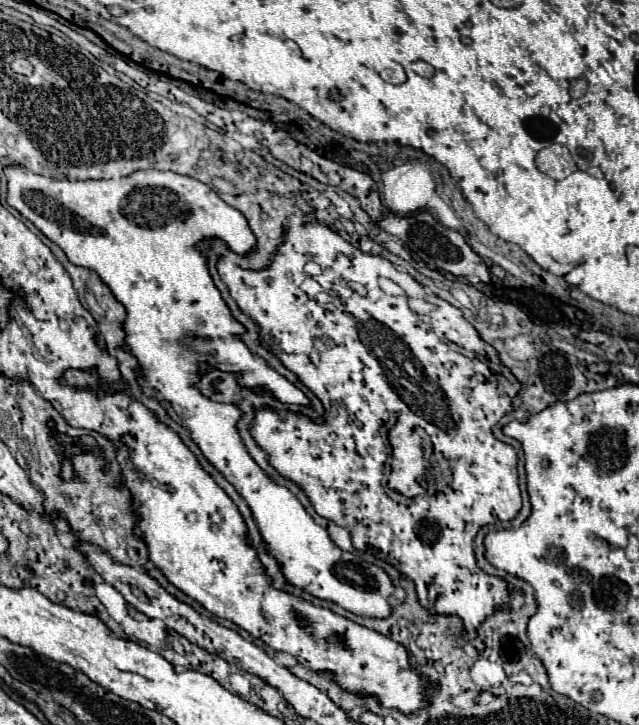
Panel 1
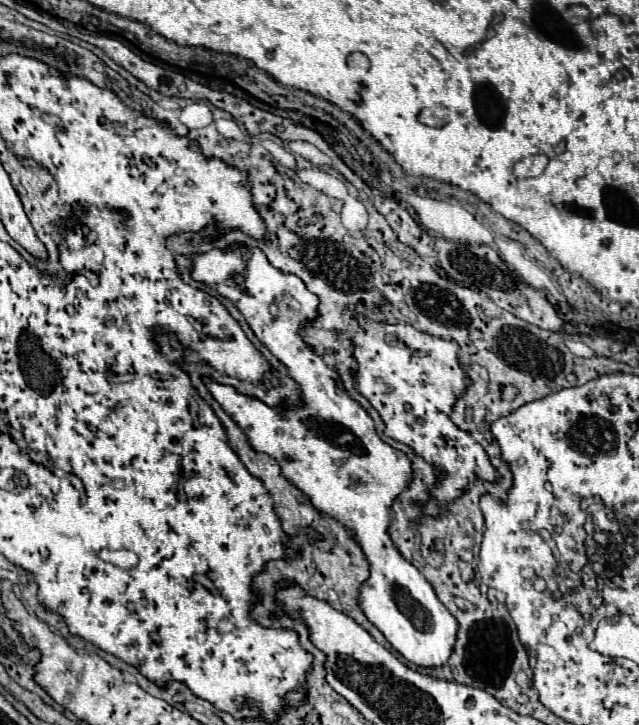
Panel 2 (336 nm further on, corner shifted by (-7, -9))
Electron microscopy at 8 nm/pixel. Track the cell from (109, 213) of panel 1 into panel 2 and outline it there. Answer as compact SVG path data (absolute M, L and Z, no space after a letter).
M212 248L206 254L194 256L194 270L192 278L198 282L206 282L210 288L218 290L222 296L232 300L236 308L244 314L246 322L254 330L254 334L266 344L266 348L288 366L290 376L300 384L300 390L304 394L304 408L270 408L264 402L238 394L232 386L216 384L210 378L206 378L206 386L214 400L220 402L224 412L232 416L232 420L246 432L250 444L258 452L270 454L274 460L280 462L282 474L298 486L306 496L310 496L316 510L336 518L338 522L346 524L360 540L364 554L370 560L370 578L360 588L360 606L368 620L386 636L386 640L412 664L422 668L442 668L450 654L454 652L456 634L458 634L458 620L448 612L448 608L438 600L432 584L420 574L420 570L408 562L392 542L388 528L392 524L392 504L394 500L408 488L408 484L414 480L414 470L410 458L394 450L390 444L380 440L376 434L374 420L368 416L368 412L348 396L340 382L340 374L336 368L328 366L324 356L318 354L304 338L302 332L308 324L312 324L318 318L318 296L306 290L304 282L300 278L294 278L292 274L282 274L282 270L274 270L270 262L266 262L266 256L260 248L234 248L234 252L222 252L218 248Z

